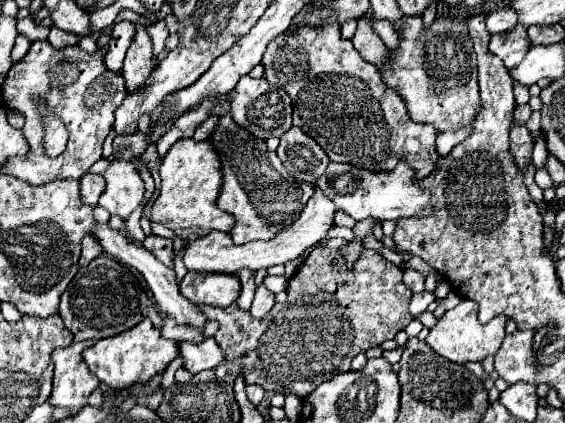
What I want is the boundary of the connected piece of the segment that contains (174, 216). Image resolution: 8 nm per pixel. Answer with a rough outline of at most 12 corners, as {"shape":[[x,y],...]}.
{"shape":[[209,140],[163,158],[151,222],[187,242],[233,218],[215,204],[221,170]]}

